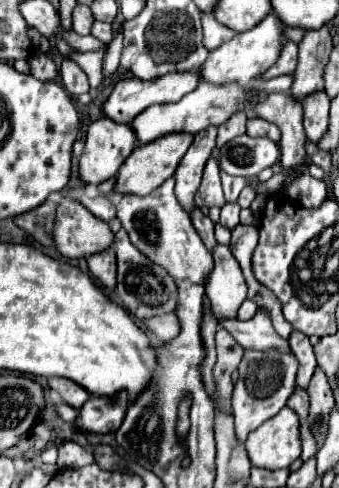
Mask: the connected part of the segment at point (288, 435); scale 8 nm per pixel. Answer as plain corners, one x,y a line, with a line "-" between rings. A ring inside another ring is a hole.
282,408
282,412
250,432
246,440
246,452
256,468
288,468
300,456
298,416
290,408

